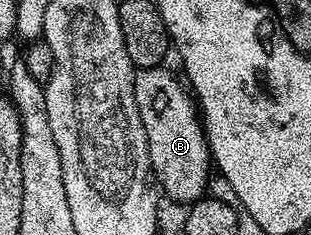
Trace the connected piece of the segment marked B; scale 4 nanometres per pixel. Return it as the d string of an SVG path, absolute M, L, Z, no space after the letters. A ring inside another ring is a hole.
M148 66L139 69L134 76L134 99L138 105L140 120L144 124L144 132L148 140L150 168L161 193L165 197L167 194L174 202L193 204L207 193L206 185L210 182L210 170L212 174L212 159L210 144L206 131L202 128L200 111L195 99L192 97L191 91L181 81L179 82L166 71L166 68Z

